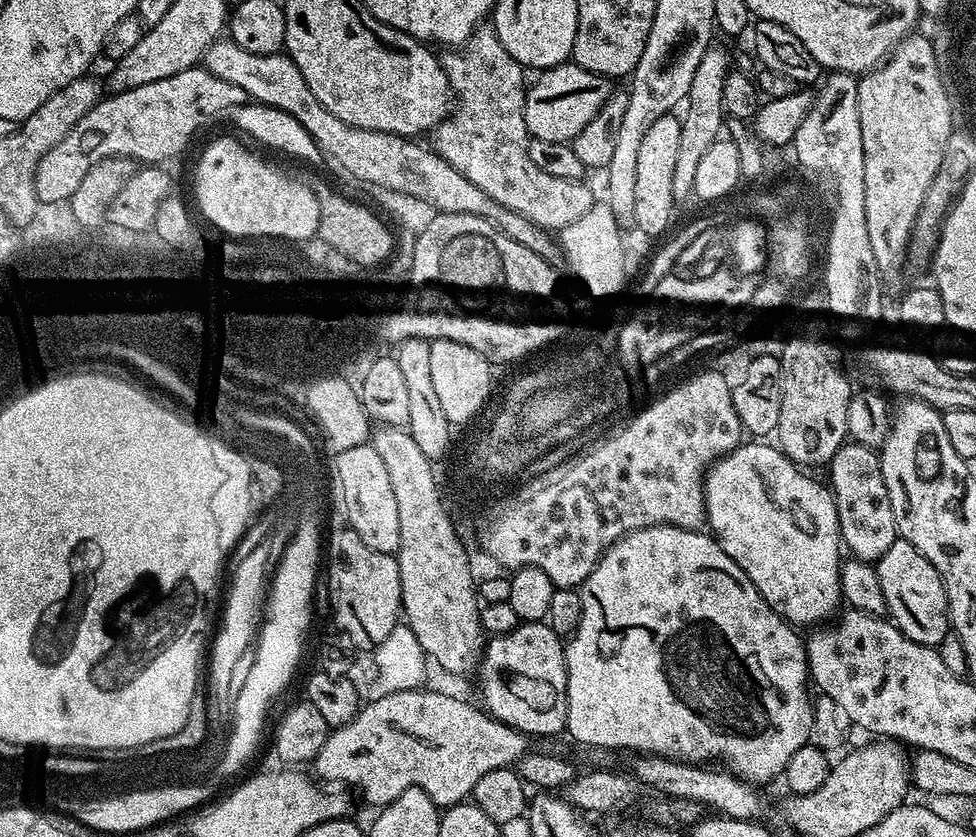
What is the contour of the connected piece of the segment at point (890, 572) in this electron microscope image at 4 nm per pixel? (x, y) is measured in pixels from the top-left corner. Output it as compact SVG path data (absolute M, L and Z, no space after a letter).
M899 538L894 542L894 546L890 546L890 550L886 550L886 554L882 554L880 560L875 561L875 565L878 582L882 582L884 606L892 623L900 629L902 634L906 634L906 638L910 638L914 642L929 646L940 645L944 636L947 636L950 632L950 621L948 618L946 590L938 570L934 570L934 566L930 566L928 559L914 546L910 546L910 542Z

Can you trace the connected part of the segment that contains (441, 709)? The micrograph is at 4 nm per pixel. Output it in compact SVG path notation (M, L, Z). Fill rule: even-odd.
M419 687L369 699L369 704L367 701L349 724L329 731L314 761L315 775L321 781L329 780L332 786L357 788L361 798L375 806L394 802L402 790L411 788L421 788L438 806L451 806L467 801L484 774L499 768L512 768L529 751L529 737L517 728L495 720L483 707L476 705L475 708L444 692L424 691Z

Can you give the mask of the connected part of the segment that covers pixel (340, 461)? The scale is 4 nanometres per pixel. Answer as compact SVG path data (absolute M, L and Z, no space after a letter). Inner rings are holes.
M365 442L335 453L334 484L340 487L347 527L354 529L370 550L393 554L399 550L398 502L390 486L390 474L386 474L386 462L382 462L378 450L374 450L371 443Z

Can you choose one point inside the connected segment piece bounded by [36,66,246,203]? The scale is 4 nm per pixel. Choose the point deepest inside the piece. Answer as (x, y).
(150, 123)

